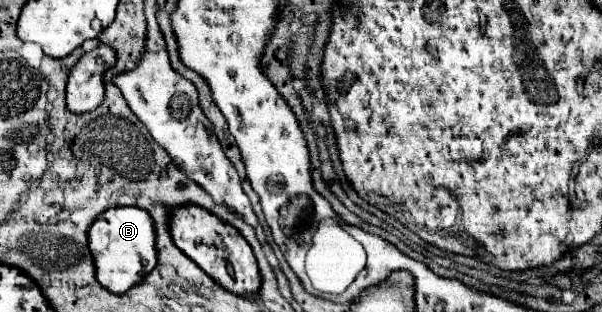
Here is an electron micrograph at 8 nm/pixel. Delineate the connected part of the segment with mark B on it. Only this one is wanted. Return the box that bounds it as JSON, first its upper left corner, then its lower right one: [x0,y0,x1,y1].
[89,207,157,295]

